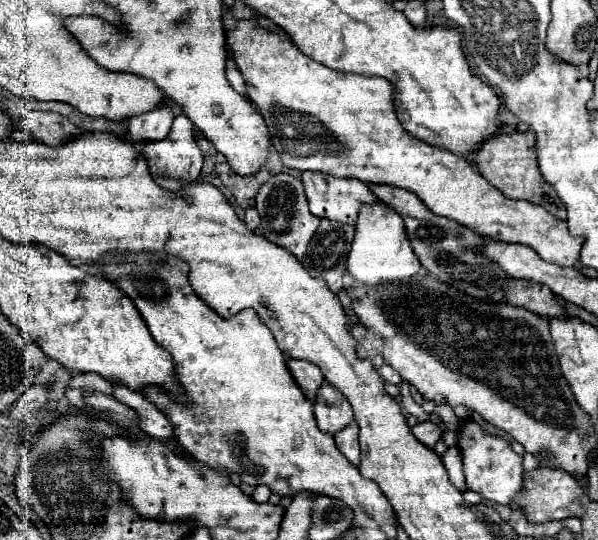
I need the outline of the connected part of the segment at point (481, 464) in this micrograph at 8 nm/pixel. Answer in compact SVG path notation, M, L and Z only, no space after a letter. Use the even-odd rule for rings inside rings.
M466 420L460 428L460 450L462 450L462 460L464 460L464 476L466 476L466 486L468 490L474 490L482 494L482 498L496 502L496 504L510 504L516 494L522 492L524 484L524 468L522 468L522 456L518 456L512 446L500 438L484 432L480 424L474 420Z

